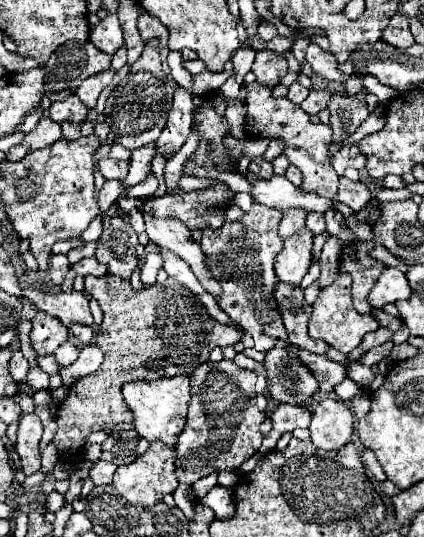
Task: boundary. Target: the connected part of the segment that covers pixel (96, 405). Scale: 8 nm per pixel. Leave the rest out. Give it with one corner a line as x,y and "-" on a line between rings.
85,277
85,291
97,299
103,311
103,323
99,325
95,343
105,353
103,365
97,373
79,379
69,387
67,401
59,405
57,433
53,443
57,445
61,459
73,463
85,445
85,437
95,431
107,431
117,423
131,423
127,405
123,405
121,385
123,381
153,381
161,375
189,375
195,367
209,359
215,347
235,345
241,341
241,329
223,325
213,319
199,297
177,283
167,279
165,285
153,283
145,289
131,289
131,283
115,277

